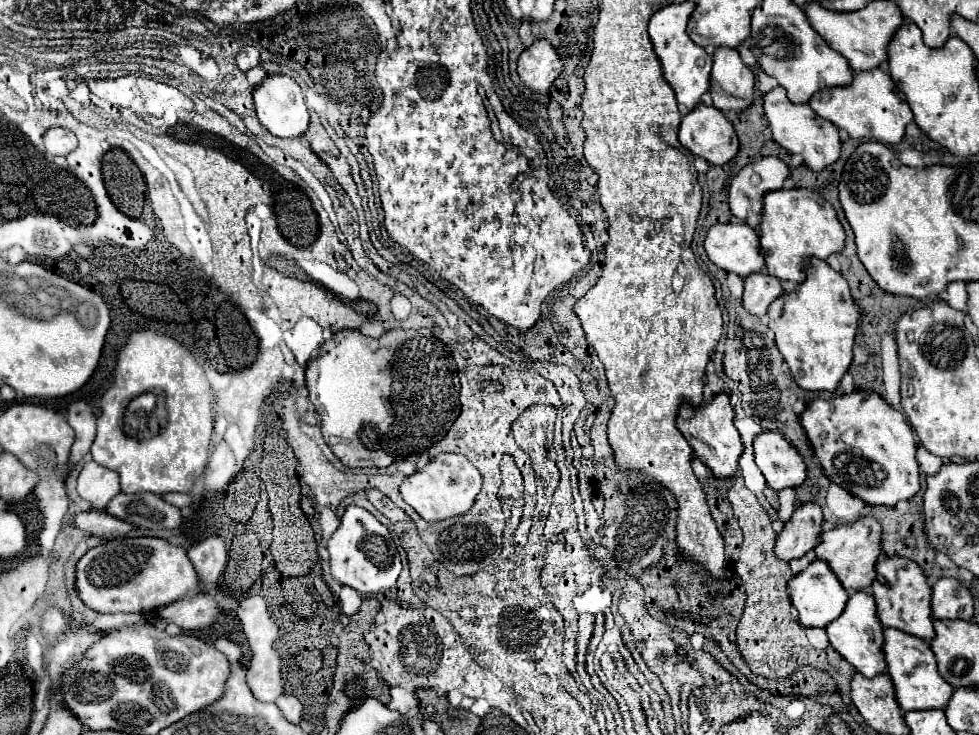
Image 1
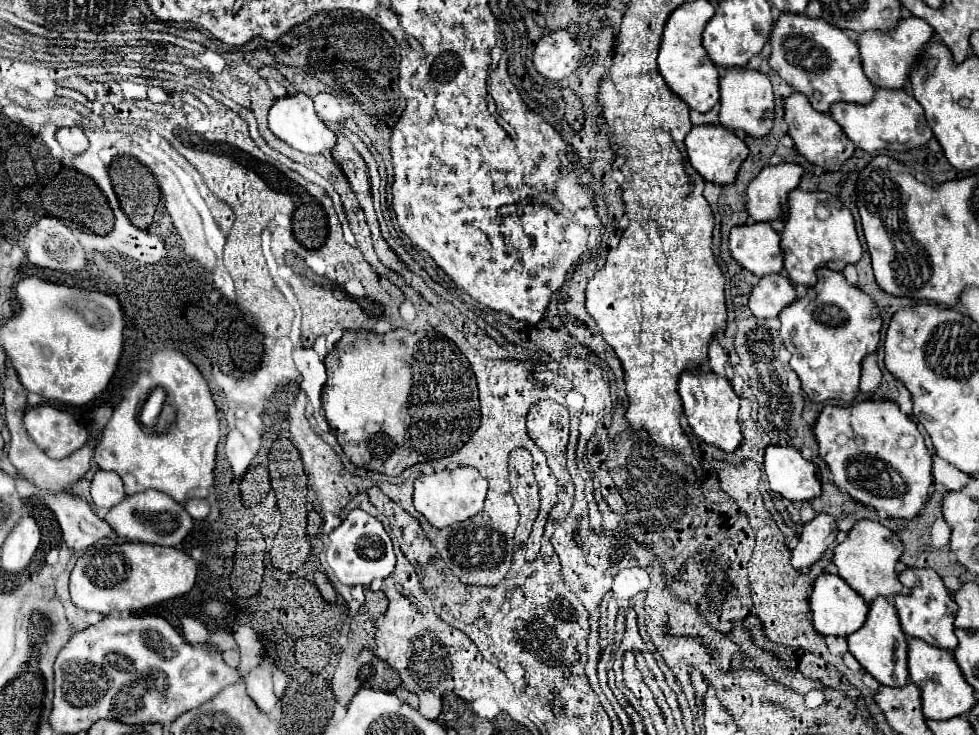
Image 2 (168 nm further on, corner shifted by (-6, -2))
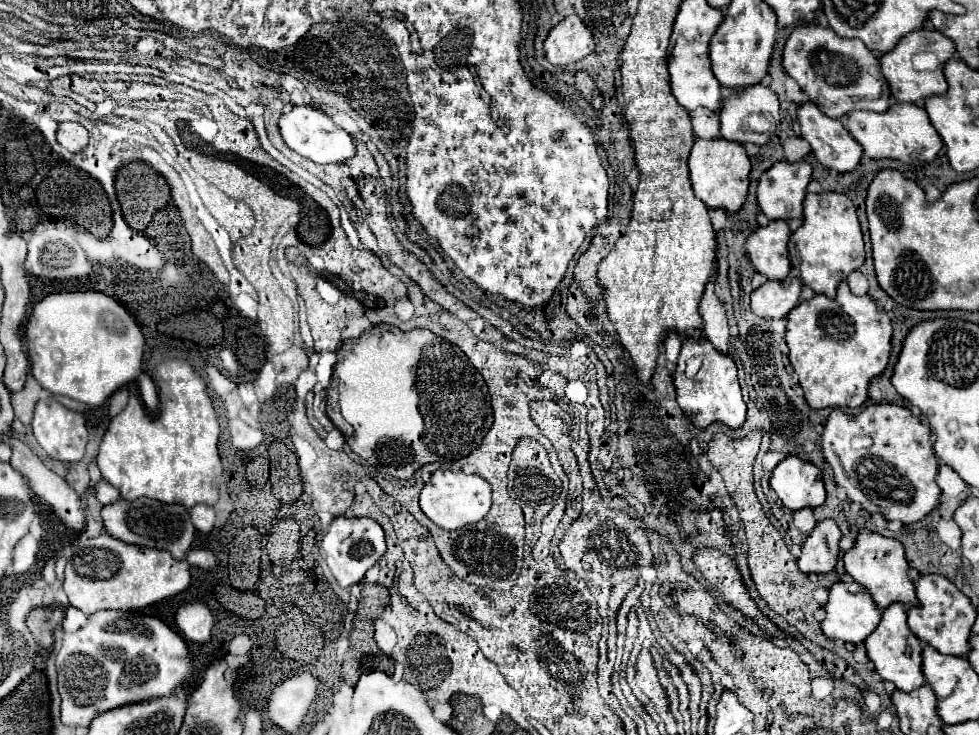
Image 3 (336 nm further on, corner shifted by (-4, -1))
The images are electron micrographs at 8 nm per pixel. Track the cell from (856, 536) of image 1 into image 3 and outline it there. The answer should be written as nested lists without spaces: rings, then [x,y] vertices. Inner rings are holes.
[[[862,530],[858,534],[854,548],[844,554],[844,564],[846,564],[846,572],[872,594],[872,598],[880,610],[886,610],[894,602],[902,602],[908,608],[918,606],[918,600],[914,594],[914,584],[908,578],[910,566],[906,562],[904,548],[898,540],[880,536],[870,530]]]

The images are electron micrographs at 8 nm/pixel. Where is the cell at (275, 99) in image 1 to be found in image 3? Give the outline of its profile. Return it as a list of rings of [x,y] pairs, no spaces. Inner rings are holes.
[[[294,106],[280,118],[280,134],[284,142],[304,158],[310,158],[316,164],[342,164],[356,156],[354,138],[340,126],[336,126],[322,110],[312,106]]]

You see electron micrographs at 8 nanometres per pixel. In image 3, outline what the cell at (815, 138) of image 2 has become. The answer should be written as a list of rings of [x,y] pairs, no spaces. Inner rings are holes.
[[[806,102],[798,108],[798,122],[800,122],[802,138],[810,142],[812,152],[820,164],[824,164],[826,168],[832,168],[836,172],[852,172],[858,168],[864,152],[862,152],[862,146],[850,136],[848,128],[844,126],[842,120],[834,120],[834,118],[826,116],[822,110],[818,110],[814,102]]]

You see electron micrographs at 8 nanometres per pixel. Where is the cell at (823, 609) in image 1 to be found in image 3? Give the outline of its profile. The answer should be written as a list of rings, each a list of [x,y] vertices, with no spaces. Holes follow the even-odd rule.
[[[836,582],[830,588],[830,600],[824,606],[824,610],[826,610],[826,618],[822,622],[822,632],[832,640],[842,640],[852,644],[864,642],[866,636],[874,632],[874,628],[882,618],[882,612],[874,604],[872,596],[866,592],[866,588],[862,588],[862,584],[856,582]]]

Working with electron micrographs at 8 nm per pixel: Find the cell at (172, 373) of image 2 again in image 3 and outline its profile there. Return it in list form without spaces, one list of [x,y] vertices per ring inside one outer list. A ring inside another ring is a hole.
[[[186,360],[162,362],[154,370],[152,378],[156,378],[156,382],[160,384],[158,396],[164,412],[158,418],[150,418],[142,400],[138,396],[130,396],[128,406],[110,420],[110,426],[102,438],[100,452],[96,458],[102,478],[110,482],[114,488],[118,488],[124,500],[136,500],[146,496],[166,504],[182,504],[188,510],[194,504],[214,506],[218,502],[218,488],[220,488],[216,484],[216,472],[218,472],[218,480],[222,476],[222,462],[218,456],[220,426],[216,420],[216,412],[208,396],[206,384]]]

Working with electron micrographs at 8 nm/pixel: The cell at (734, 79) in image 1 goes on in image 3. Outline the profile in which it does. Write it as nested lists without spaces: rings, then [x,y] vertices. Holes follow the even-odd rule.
[[[758,84],[754,88],[746,88],[746,90],[734,90],[732,96],[722,104],[720,110],[720,136],[730,140],[730,142],[738,142],[738,144],[766,144],[772,134],[776,132],[776,128],[780,126],[780,114],[778,114],[778,98],[776,94]]]

